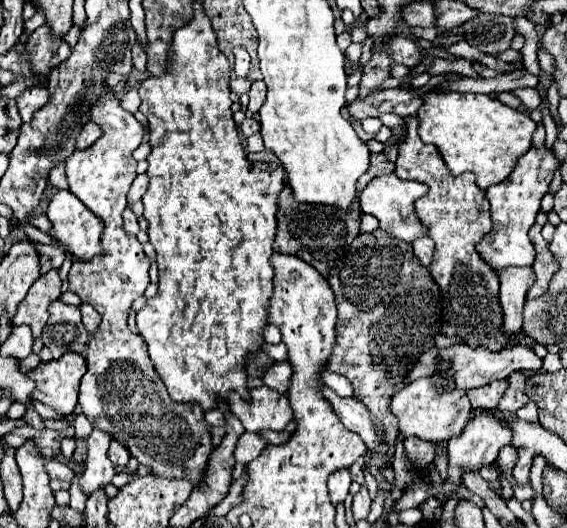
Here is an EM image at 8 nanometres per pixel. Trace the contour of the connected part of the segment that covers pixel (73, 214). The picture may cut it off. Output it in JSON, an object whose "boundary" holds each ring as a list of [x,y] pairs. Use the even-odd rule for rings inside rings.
{"boundary":[[[57,191],[53,195],[47,217],[53,223],[51,237],[71,247],[73,257],[91,259],[103,251],[99,241],[105,229],[103,221],[71,191]]]}

